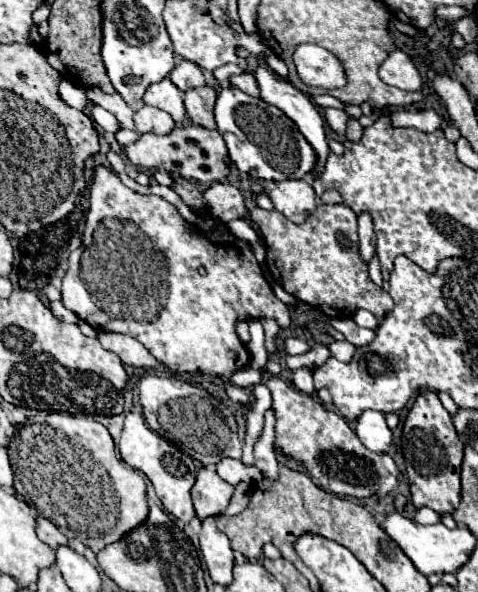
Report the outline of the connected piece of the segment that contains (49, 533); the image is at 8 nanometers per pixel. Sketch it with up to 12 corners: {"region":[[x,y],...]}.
{"region":[[37,518],[37,536],[51,548],[65,546],[67,538],[47,518]]}

